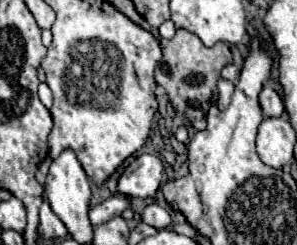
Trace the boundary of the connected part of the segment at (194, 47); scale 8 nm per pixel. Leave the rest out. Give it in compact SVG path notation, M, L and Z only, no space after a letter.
M177 29L177 35L173 39L159 39L159 43L163 49L163 63L169 69L163 69L163 73L155 73L155 81L167 91L175 111L185 113L185 117L191 121L195 129L203 129L207 125L205 115L215 101L219 73L227 63L231 63L231 51L227 43L205 47L201 39L187 29Z

